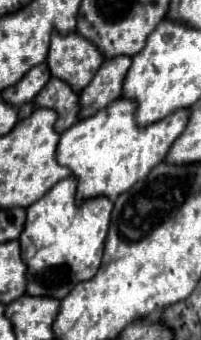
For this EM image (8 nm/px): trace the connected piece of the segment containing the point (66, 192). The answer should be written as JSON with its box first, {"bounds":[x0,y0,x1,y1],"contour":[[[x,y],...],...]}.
{"bounds":[20,177,112,299],"contour":[[[76,177],[58,181],[42,199],[28,207],[26,227],[20,235],[22,259],[28,265],[28,295],[64,299],[78,283],[88,281],[100,269],[108,235],[112,201],[104,195],[76,203]]]}

